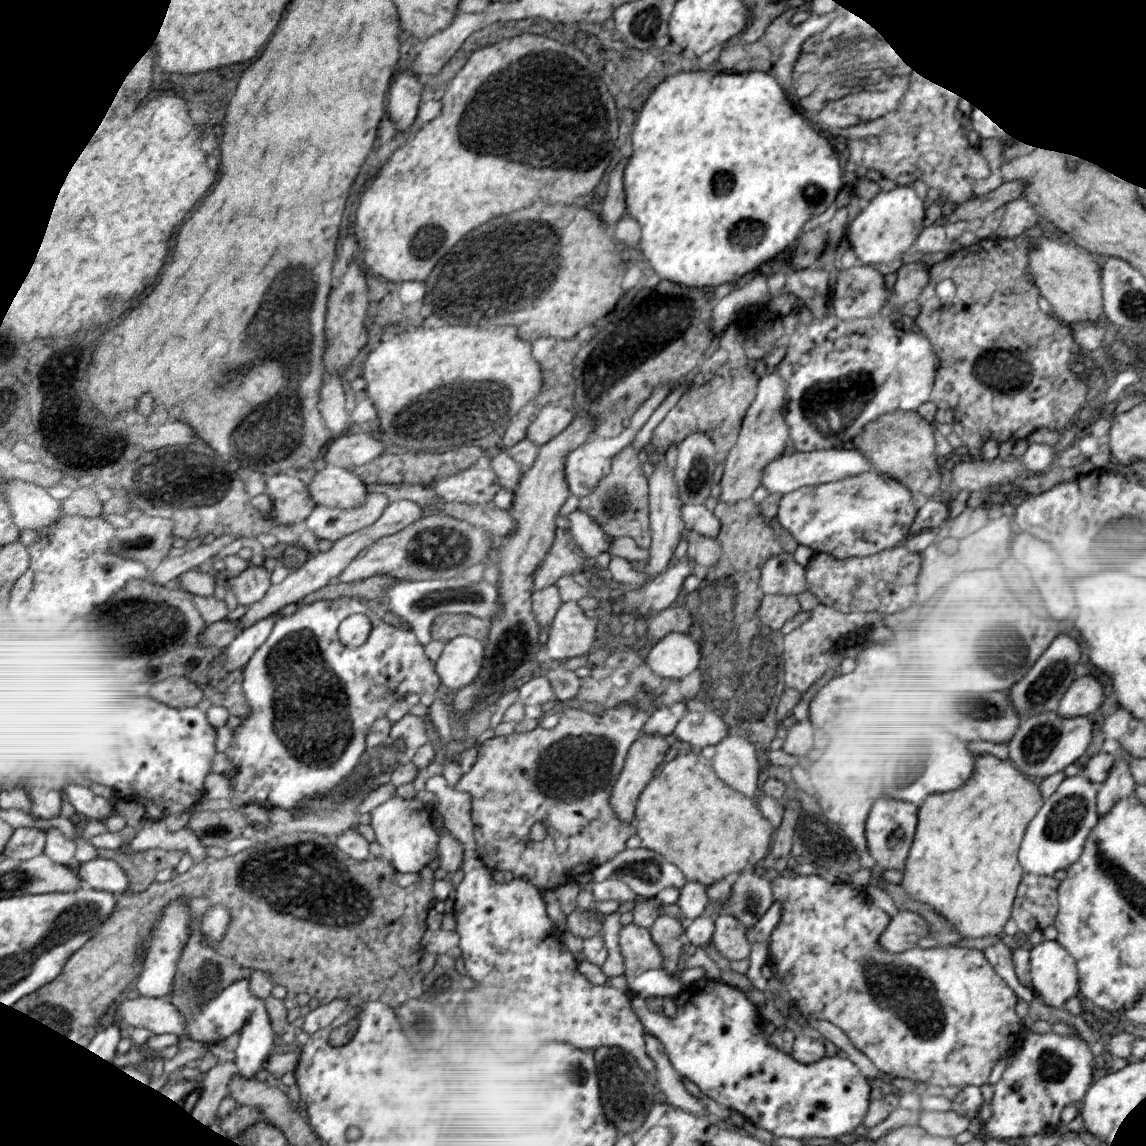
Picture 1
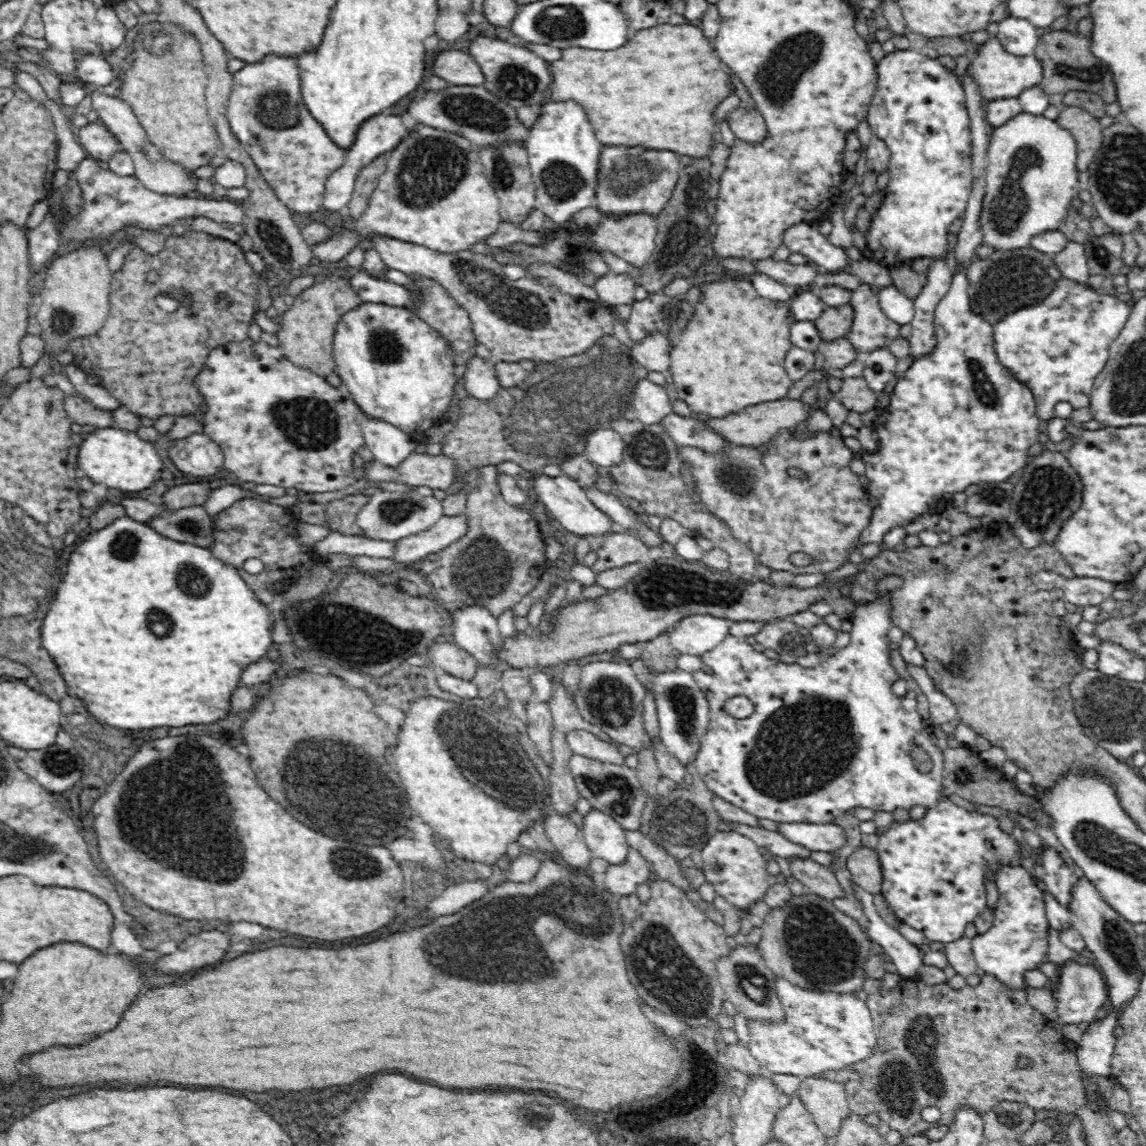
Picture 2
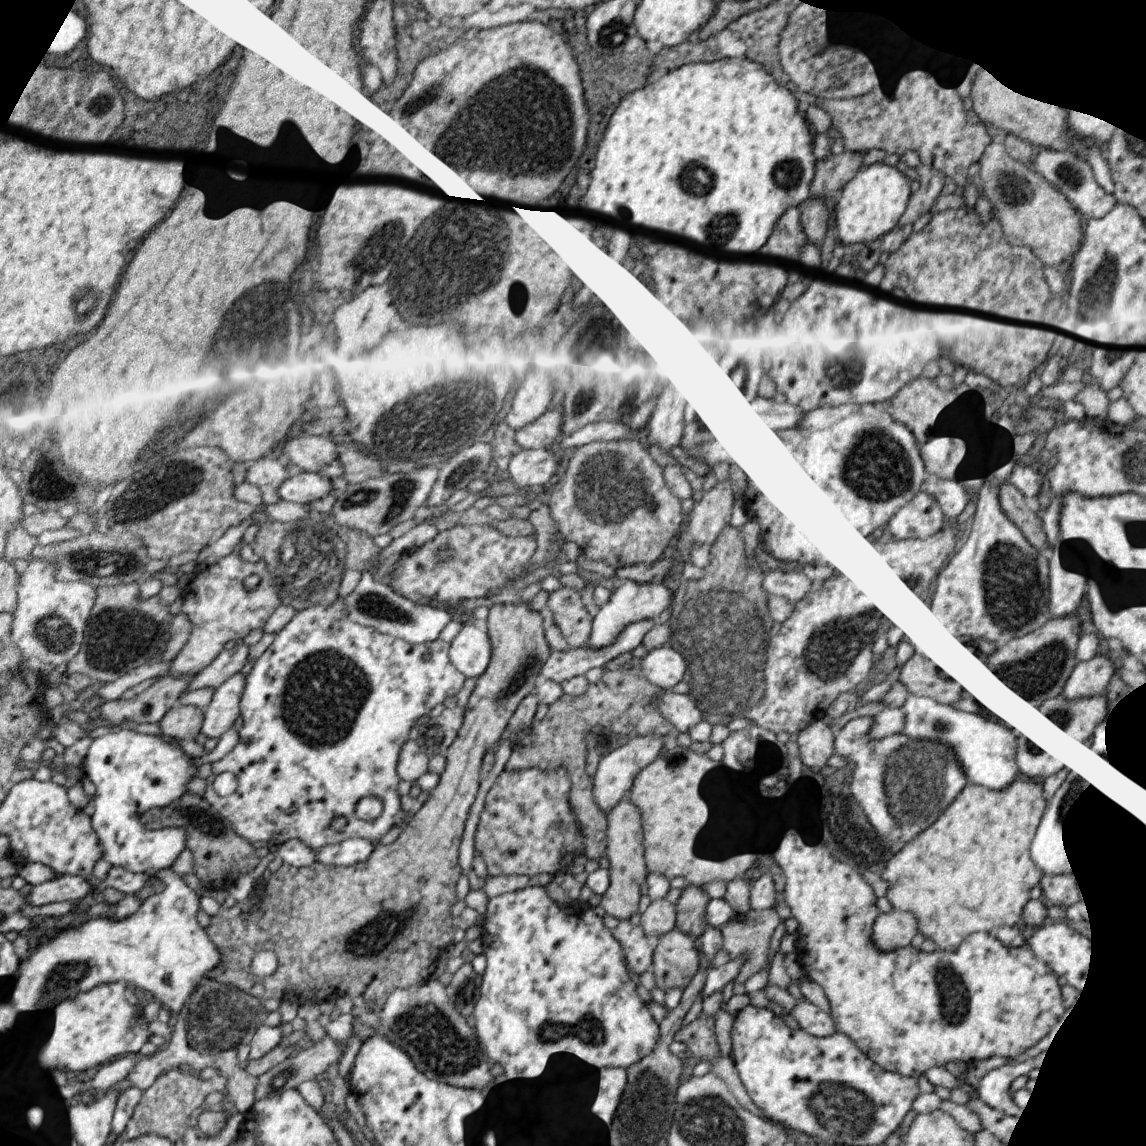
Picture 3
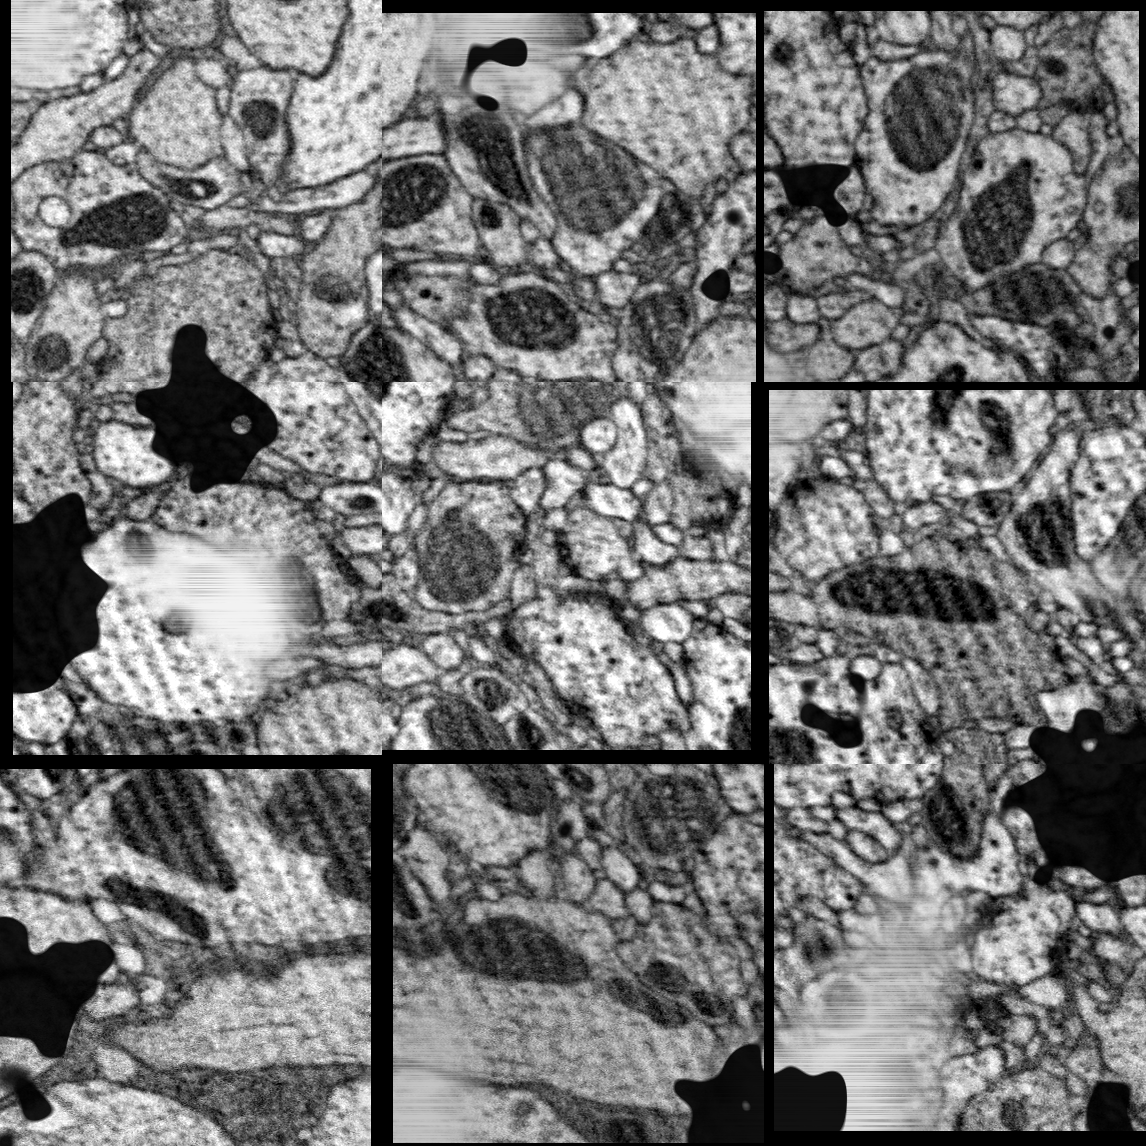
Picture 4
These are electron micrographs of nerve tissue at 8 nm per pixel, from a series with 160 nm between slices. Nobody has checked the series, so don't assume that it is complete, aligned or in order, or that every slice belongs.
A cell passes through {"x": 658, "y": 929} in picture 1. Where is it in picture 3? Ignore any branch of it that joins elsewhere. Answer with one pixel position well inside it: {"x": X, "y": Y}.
{"x": 690, "y": 917}

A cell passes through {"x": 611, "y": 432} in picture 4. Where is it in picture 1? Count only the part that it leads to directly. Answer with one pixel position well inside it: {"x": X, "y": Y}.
{"x": 674, "y": 656}

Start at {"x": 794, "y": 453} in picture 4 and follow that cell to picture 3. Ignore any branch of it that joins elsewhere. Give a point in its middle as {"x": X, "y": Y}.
{"x": 614, "y": 773}

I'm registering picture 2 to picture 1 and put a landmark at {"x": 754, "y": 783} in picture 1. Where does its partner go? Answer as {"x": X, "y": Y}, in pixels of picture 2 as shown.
{"x": 674, "y": 315}

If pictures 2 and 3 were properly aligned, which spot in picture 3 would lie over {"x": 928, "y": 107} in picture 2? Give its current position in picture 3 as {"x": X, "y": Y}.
{"x": 843, "y": 1102}

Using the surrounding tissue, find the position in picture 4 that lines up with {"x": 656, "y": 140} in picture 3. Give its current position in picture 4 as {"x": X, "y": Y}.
{"x": 155, "y": 671}

